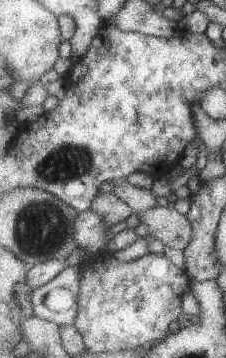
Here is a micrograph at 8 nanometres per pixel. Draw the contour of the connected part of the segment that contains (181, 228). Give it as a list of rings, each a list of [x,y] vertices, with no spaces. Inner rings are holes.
[[[156,207],[152,210],[138,211],[140,223],[145,224],[148,233],[160,240],[168,248],[182,251],[192,242],[192,222],[187,215],[167,207]]]

